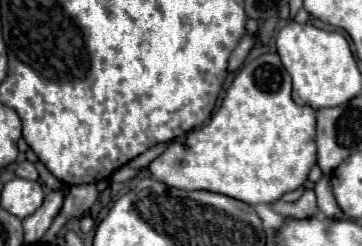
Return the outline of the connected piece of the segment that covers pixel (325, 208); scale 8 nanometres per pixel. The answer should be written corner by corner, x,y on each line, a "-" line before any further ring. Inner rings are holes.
322,176
316,184
314,184
314,192
318,196
318,208
320,208
320,214
326,216
326,218
342,218
342,210
340,206
336,204
334,200
334,194
332,194
332,188
330,188
330,176

